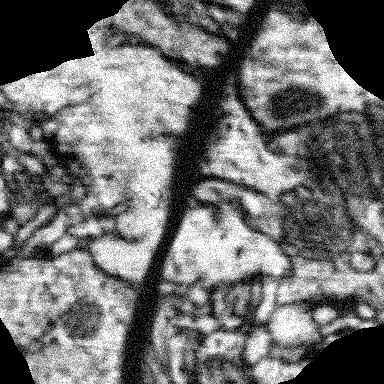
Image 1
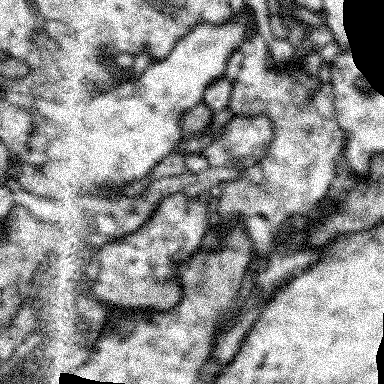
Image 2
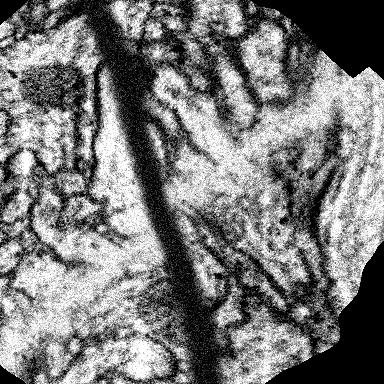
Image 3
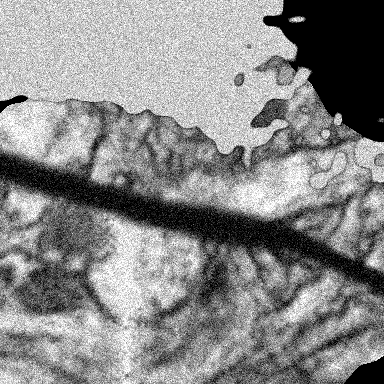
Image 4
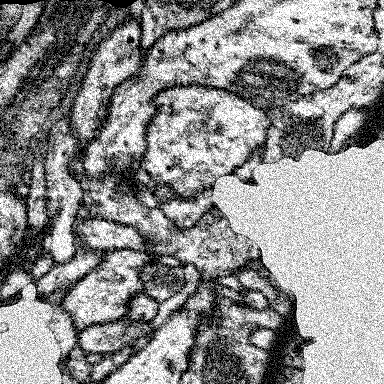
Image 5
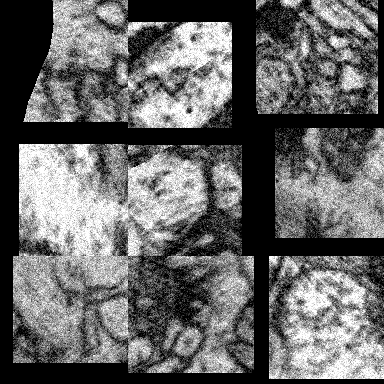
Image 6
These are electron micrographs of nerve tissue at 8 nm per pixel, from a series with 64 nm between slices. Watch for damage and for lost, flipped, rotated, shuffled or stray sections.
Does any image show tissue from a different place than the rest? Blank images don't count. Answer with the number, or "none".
6

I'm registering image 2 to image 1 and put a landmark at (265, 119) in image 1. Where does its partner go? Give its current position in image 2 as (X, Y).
(111, 310)

